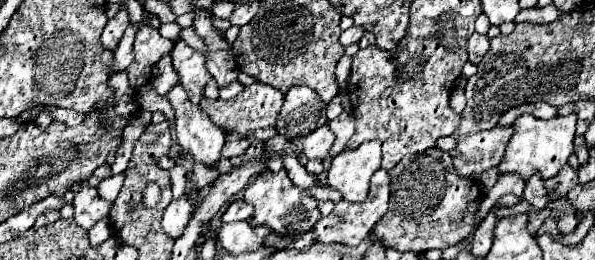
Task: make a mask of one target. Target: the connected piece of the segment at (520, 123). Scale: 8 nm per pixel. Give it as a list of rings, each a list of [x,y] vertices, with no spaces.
[[[521,115],[513,123],[515,133],[507,145],[507,153],[497,167],[499,173],[519,173],[523,179],[529,179],[535,171],[543,177],[549,179],[559,173],[563,165],[567,165],[567,159],[573,155],[573,139],[575,139],[575,123],[577,115],[565,115],[565,117],[555,117],[555,119],[537,119],[533,115]]]

